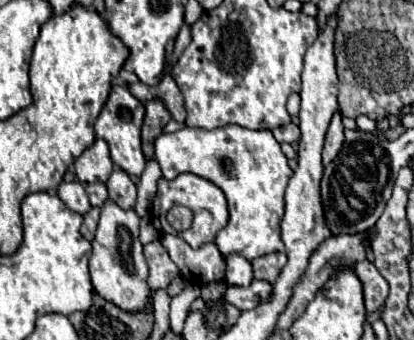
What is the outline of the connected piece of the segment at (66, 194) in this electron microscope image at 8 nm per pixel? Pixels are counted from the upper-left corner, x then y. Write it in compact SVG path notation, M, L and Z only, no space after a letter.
M63 181L63 183L59 185L57 195L61 197L61 201L63 201L69 209L73 209L73 211L77 211L77 213L81 213L81 215L85 215L85 213L91 209L91 203L89 203L89 199L87 199L85 187L83 187L83 183L79 183L79 181L71 181L71 183L65 183L65 181Z

